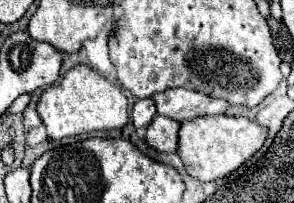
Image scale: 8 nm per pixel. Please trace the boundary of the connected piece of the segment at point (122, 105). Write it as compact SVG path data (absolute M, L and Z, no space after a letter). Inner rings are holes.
M76 65L56 85L44 91L38 103L38 115L42 117L50 139L76 137L80 133L122 129L128 123L128 101L122 89L98 75L96 69Z

